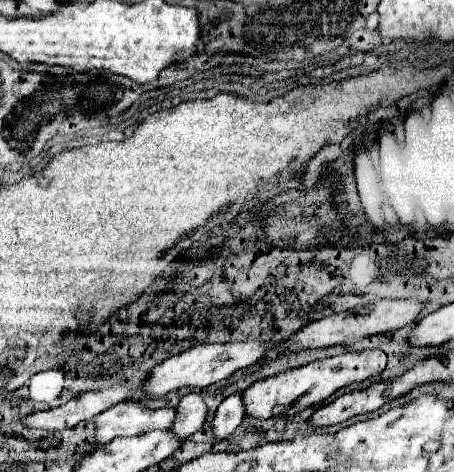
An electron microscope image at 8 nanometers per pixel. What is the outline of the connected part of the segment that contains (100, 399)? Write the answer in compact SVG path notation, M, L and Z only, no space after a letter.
M110 386L110 388L102 388L98 392L80 394L58 408L34 412L34 414L26 416L24 424L30 428L42 428L42 430L74 428L78 422L90 420L96 414L104 412L106 408L112 408L114 404L126 400L128 394L130 394L130 390L124 386Z

